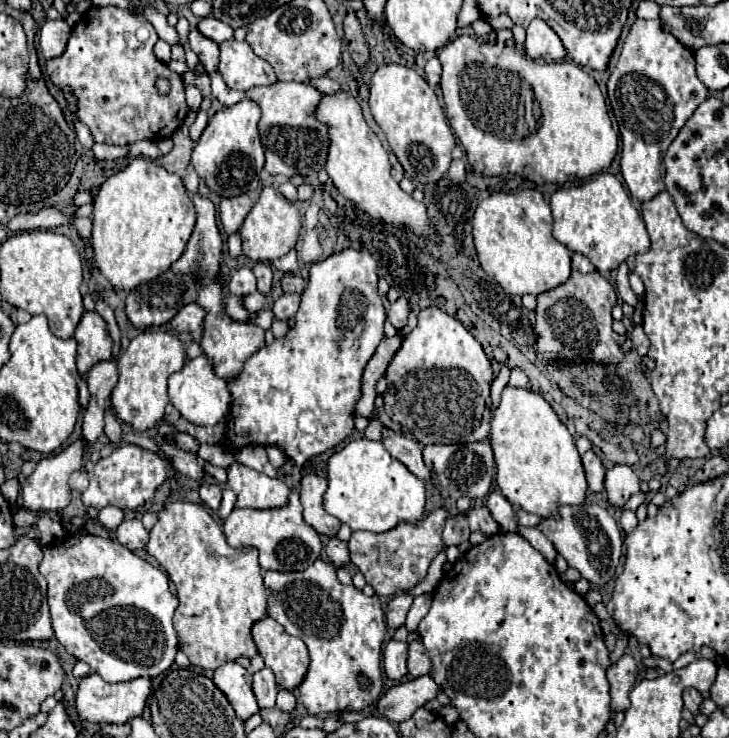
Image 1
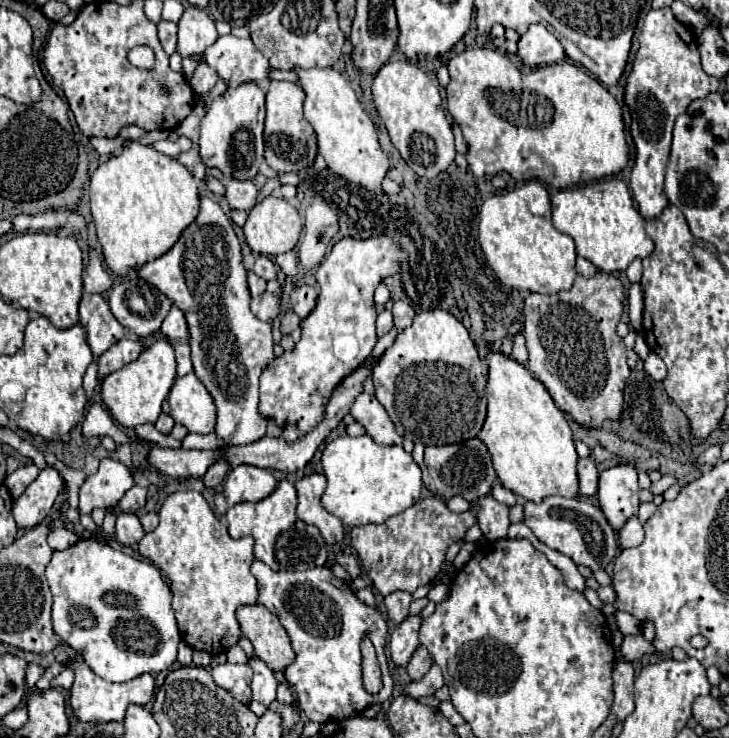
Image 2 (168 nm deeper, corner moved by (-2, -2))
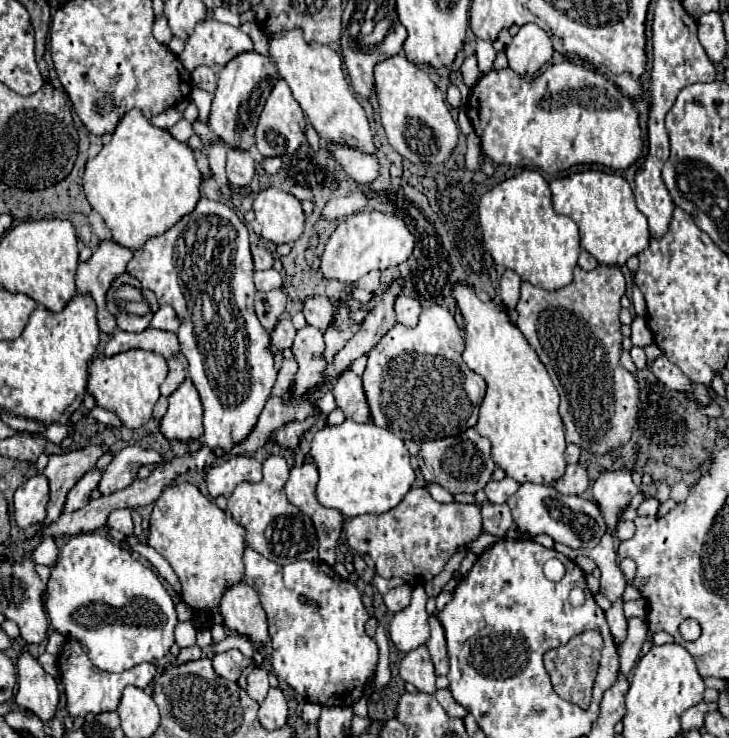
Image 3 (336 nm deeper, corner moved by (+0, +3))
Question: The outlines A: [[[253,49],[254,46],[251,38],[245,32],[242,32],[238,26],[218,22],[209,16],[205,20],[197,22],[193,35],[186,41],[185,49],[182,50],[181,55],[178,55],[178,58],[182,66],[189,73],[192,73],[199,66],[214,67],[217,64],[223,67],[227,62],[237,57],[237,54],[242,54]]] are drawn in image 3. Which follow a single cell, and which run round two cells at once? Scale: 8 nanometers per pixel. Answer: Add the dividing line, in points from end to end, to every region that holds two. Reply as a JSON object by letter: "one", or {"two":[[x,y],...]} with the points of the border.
{"A":"one"}

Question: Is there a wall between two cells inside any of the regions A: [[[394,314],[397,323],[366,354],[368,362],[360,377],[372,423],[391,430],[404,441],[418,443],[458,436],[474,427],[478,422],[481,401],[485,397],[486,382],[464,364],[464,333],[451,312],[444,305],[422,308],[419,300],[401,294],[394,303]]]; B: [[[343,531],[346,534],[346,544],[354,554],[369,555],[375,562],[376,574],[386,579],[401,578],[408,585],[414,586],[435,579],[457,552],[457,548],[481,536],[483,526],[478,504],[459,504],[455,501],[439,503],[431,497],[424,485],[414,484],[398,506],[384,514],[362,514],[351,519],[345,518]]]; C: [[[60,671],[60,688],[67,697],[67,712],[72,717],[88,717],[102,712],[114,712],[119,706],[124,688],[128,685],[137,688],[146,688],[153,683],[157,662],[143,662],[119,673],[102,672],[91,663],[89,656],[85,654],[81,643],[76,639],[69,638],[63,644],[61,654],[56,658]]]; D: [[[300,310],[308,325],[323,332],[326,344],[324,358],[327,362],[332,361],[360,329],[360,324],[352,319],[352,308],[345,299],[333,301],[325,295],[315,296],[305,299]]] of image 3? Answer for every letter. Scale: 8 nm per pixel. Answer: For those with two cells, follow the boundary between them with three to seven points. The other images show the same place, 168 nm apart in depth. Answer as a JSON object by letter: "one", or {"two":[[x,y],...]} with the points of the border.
{"A":{"two":[[423,308],[414,326],[408,326],[400,322],[397,323]]},"B":"one","C":"one","D":{"two":[[335,301],[333,321],[323,333]]}}

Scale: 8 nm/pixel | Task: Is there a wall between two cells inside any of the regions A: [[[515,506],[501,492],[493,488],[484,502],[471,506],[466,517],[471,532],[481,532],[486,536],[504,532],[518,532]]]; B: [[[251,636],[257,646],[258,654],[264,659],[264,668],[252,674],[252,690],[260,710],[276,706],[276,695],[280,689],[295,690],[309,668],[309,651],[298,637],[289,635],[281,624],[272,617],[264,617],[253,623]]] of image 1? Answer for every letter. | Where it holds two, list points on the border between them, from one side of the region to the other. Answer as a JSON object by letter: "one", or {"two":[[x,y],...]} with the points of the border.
{"A":{"two":[[484,501],[492,518],[500,526],[501,530]]},"B":{"two":[[264,666],[272,672],[276,684],[280,688]]}}

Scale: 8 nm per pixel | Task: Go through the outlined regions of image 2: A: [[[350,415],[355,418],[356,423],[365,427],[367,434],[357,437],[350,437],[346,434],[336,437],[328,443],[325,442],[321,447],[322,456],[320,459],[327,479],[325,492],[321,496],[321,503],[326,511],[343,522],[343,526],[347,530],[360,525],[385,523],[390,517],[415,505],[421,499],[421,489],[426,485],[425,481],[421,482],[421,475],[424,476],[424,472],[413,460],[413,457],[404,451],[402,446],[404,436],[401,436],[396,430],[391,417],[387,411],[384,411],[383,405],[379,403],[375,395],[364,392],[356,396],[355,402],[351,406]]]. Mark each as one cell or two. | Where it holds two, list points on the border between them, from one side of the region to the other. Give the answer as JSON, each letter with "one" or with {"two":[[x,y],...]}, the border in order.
{"A":{"two":[[367,434],[379,444],[401,446]]}}

